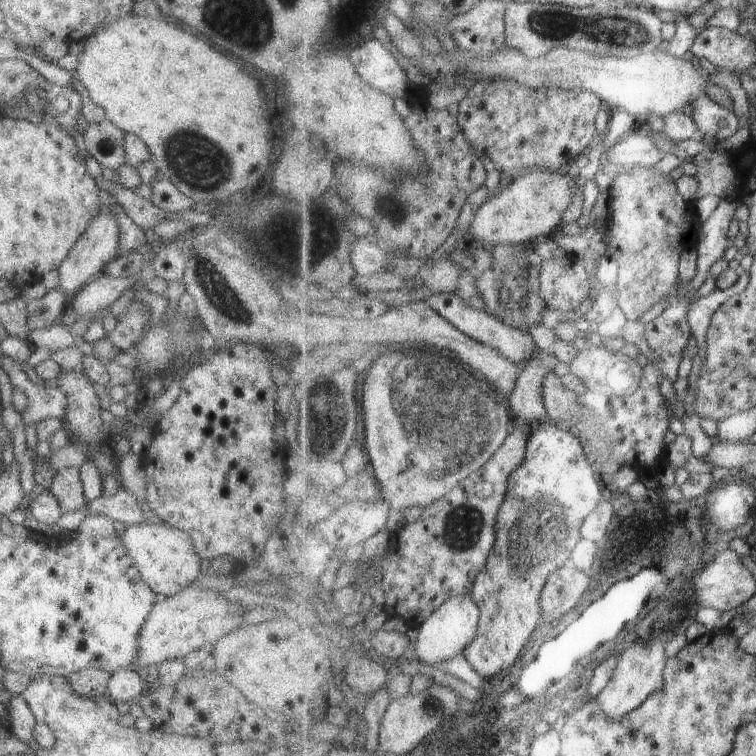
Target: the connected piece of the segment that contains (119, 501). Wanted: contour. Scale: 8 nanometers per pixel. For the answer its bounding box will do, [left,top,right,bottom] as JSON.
[100,487,146,525]

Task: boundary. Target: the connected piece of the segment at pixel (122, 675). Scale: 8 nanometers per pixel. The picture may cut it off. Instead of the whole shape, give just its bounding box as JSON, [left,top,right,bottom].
[107,668,148,704]

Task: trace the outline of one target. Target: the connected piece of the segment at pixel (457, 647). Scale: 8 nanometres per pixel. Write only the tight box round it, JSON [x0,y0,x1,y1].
[416,594,481,666]

